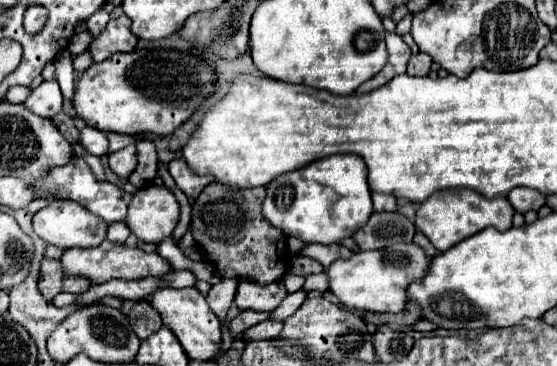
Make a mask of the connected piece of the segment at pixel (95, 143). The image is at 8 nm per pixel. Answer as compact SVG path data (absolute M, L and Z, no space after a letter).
M85 127L81 129L81 145L91 153L91 155L107 155L109 153L109 139L105 133L101 133L95 127Z

